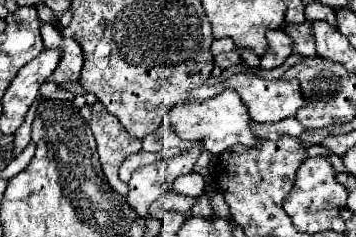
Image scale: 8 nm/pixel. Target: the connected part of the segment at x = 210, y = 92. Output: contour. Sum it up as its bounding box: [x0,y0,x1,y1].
[189,73,305,123]

